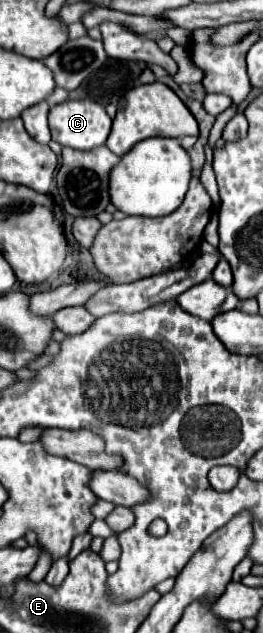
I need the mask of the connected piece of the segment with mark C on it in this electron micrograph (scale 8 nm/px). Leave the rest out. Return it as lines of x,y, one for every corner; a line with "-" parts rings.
91,99
65,101
49,109
49,129
53,141
87,151
107,141
111,117

